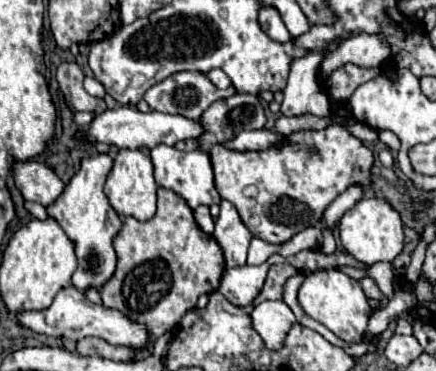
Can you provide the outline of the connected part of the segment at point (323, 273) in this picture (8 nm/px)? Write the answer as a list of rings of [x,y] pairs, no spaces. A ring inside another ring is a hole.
[[[315,270],[305,276],[299,288],[299,304],[307,316],[325,324],[331,332],[335,332],[345,342],[361,342],[363,332],[367,328],[367,320],[371,316],[371,306],[361,284],[341,270]]]

